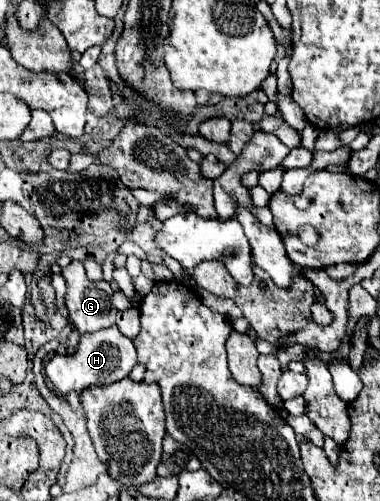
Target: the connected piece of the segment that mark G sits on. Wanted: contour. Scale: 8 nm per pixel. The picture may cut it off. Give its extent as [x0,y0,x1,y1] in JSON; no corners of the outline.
[61,261,117,333]

